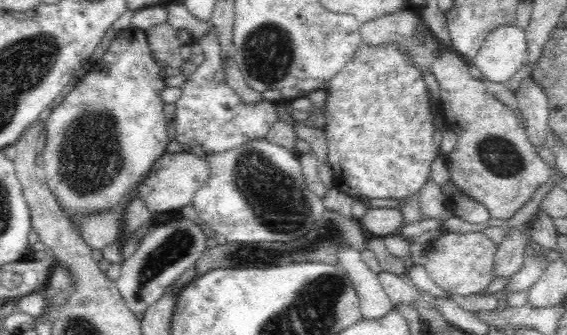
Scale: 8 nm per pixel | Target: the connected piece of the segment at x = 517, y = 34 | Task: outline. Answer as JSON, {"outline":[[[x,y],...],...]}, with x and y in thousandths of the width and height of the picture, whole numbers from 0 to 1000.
{"outline":[[[884,75],[852,122],[832,188],[854,236],[894,248],[905,236],[931,161],[926,93],[912,75]]]}

